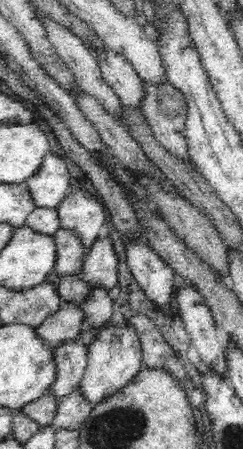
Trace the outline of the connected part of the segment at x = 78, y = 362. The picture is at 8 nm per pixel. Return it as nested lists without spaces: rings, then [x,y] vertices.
[[[71,339],[53,352],[58,372],[55,383],[51,385],[50,393],[60,401],[63,397],[74,393],[83,380],[88,364],[88,346],[77,344]]]

